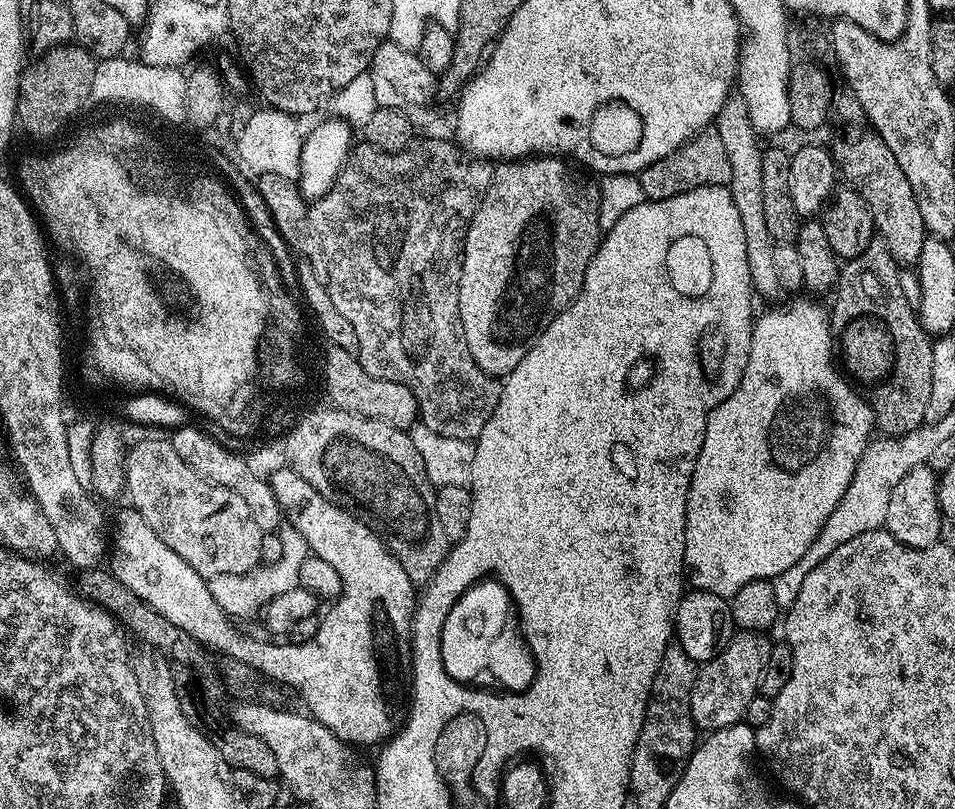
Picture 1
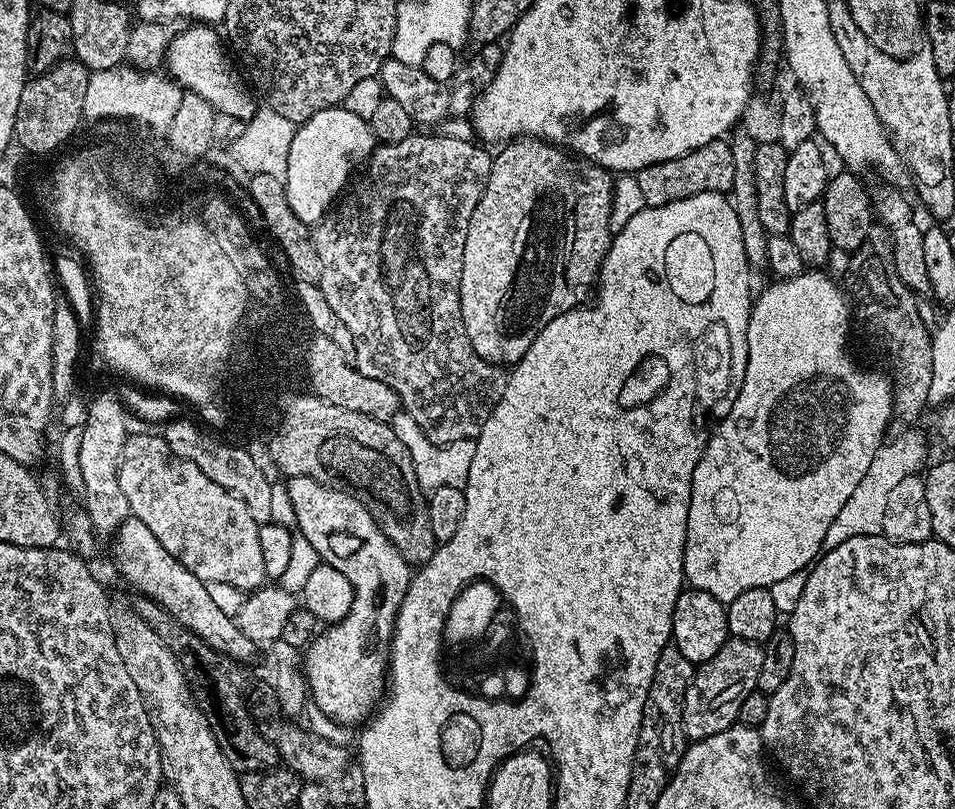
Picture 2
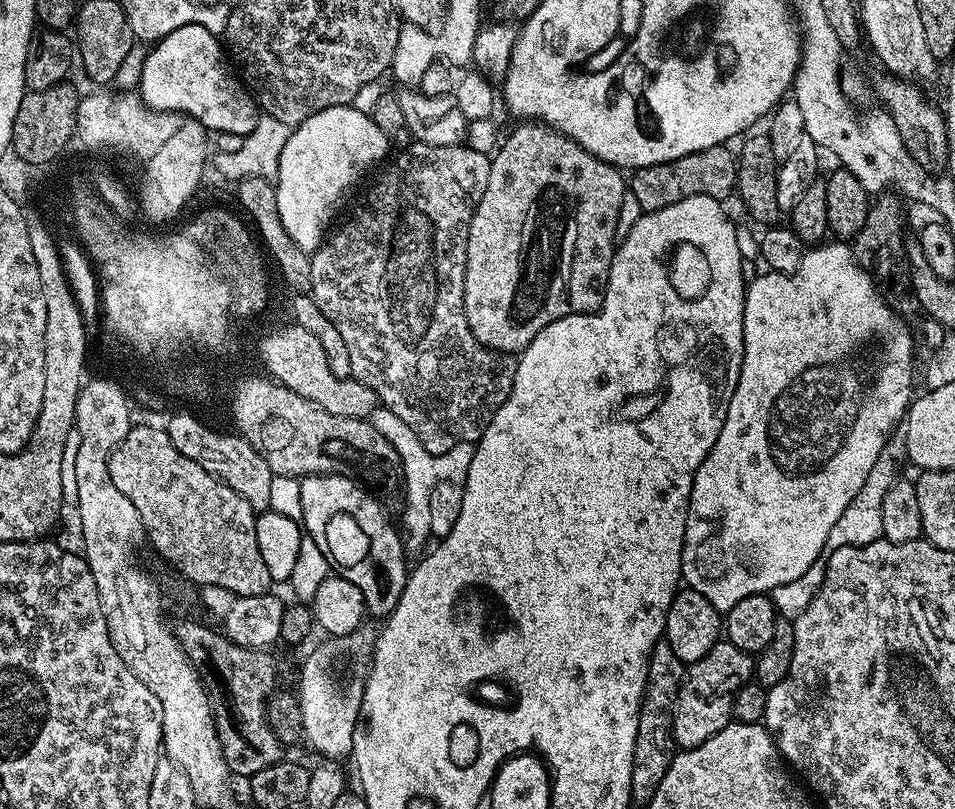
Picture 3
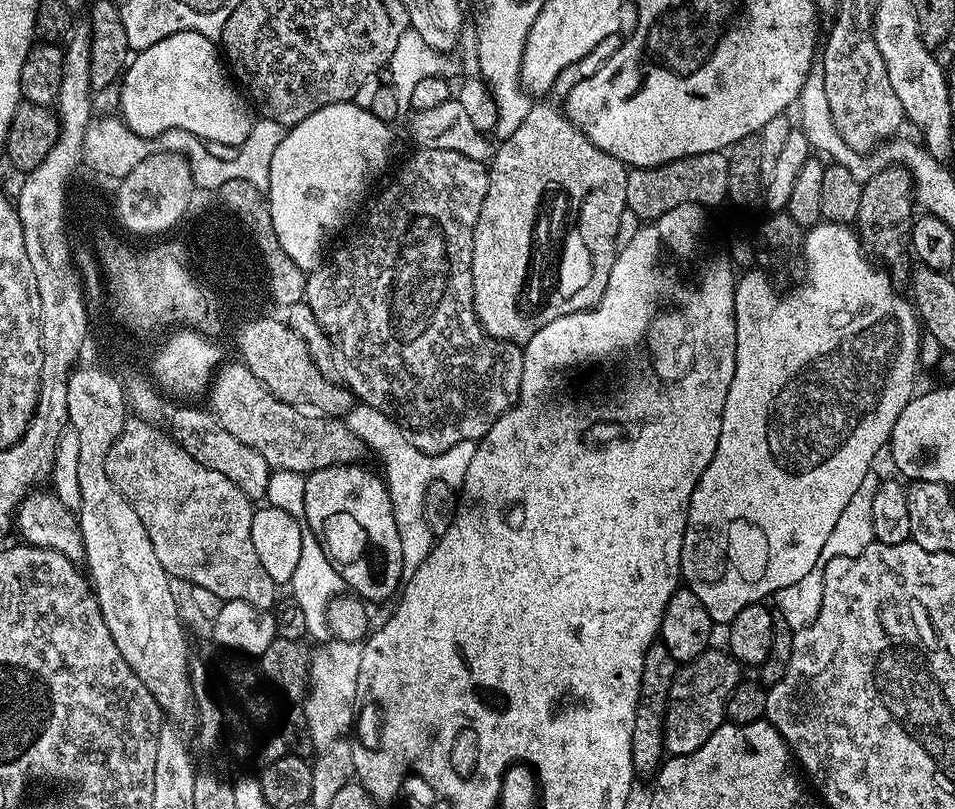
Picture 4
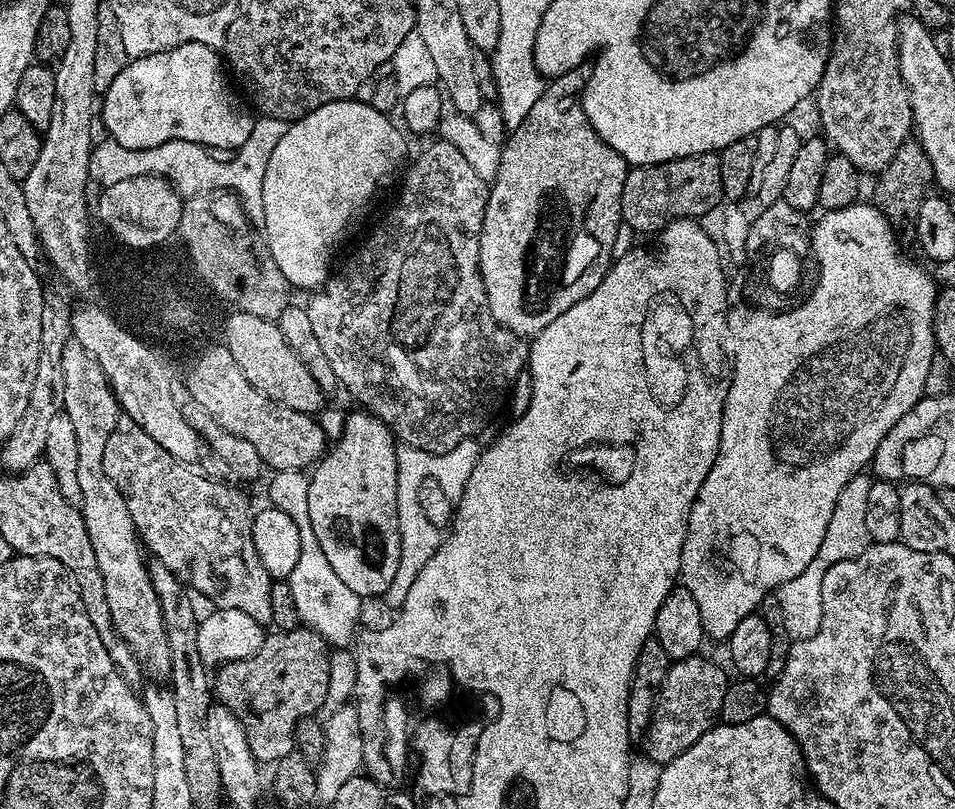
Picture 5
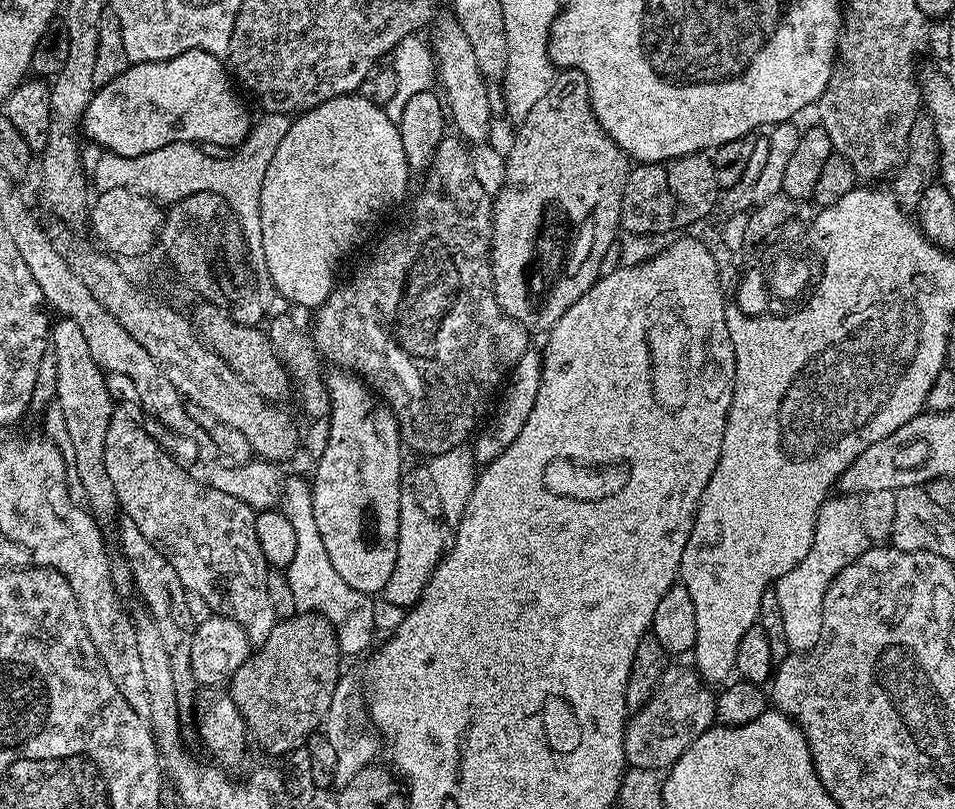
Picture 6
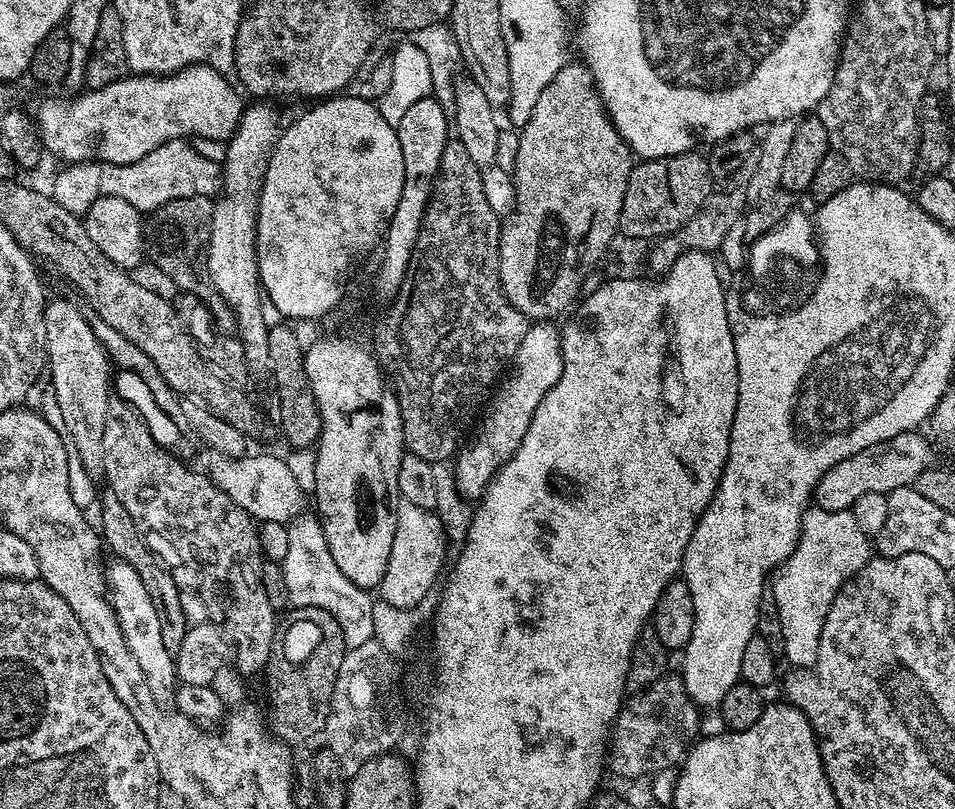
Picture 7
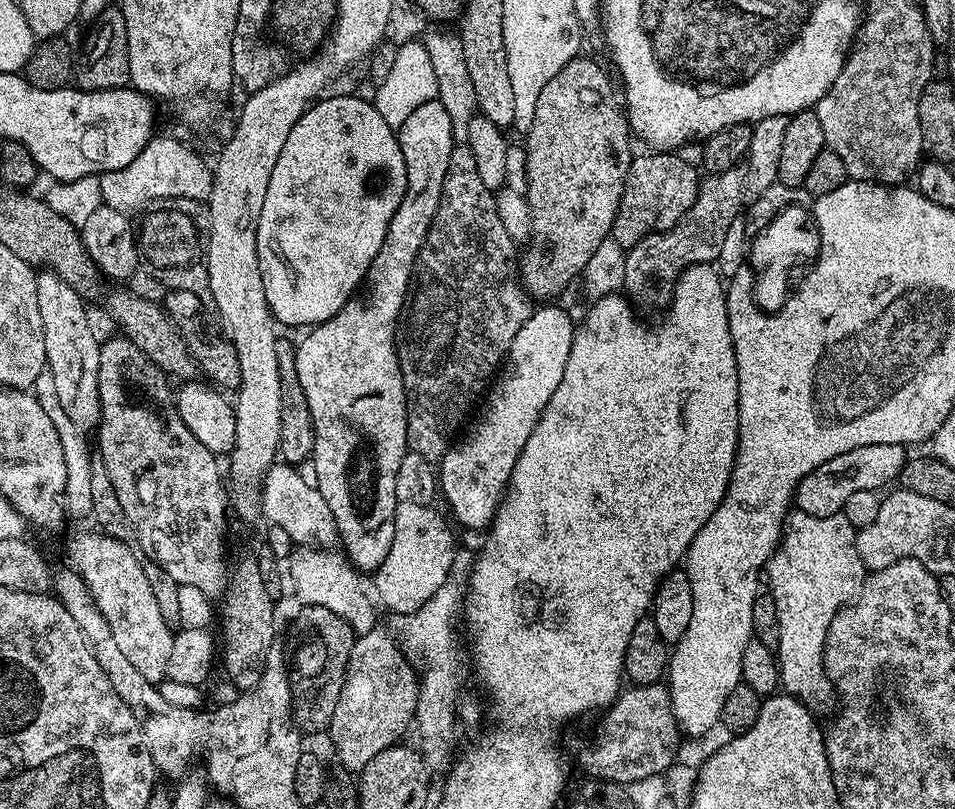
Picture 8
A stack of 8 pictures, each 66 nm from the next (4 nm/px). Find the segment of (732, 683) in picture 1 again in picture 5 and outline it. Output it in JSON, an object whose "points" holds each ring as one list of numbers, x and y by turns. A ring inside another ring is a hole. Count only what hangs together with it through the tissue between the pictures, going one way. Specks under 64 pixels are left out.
{"points":[[697,654,688,656,685,660,675,661,669,667,666,678,657,691,654,714,648,724,648,728,644,731,642,741,645,754,656,763,656,766,669,764,671,760,678,758,678,754,690,750,690,746,694,746,694,742,698,742,698,738,702,738,702,734,709,732,720,720,722,698,728,689,730,676,727,676,714,661,703,660,702,657,703,655]]}

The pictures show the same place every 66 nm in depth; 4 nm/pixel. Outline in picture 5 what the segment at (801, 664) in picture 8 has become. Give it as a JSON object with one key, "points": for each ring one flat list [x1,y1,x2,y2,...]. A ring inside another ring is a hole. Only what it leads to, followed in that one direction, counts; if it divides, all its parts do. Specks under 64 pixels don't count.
{"points":[[867,475,855,476,846,482,846,490,838,496,834,506,834,514,830,524,826,526,826,538,822,538,822,546,816,555,816,562,807,568,798,578,786,582,775,593,776,600,782,606,782,618,786,621,786,630,793,640,814,638,818,634,818,626,822,626,822,578,830,566,843,560,854,558,870,547,866,530,866,494,870,494,873,481]]}

